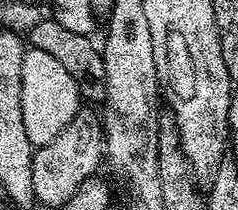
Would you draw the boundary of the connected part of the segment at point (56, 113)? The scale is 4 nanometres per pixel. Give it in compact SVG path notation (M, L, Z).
M27 48L23 59L23 125L34 147L47 145L66 124L78 114L80 94L78 85L64 71L60 59L52 59L45 51Z

